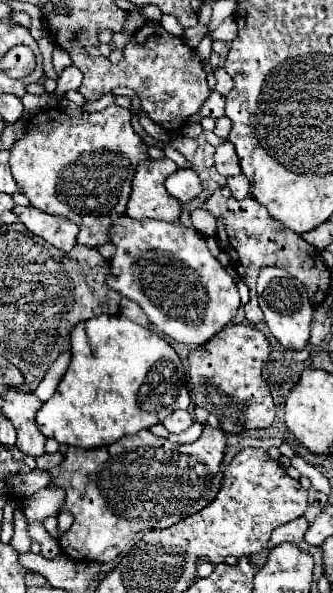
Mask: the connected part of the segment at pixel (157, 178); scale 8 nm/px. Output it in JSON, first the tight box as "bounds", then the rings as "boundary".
{"bounds":[126,157,180,223],"boundary":[[[168,157],[140,161],[132,179],[126,215],[132,219],[152,217],[174,223],[180,215],[180,203],[164,189],[164,179],[176,169],[176,163]]]}

